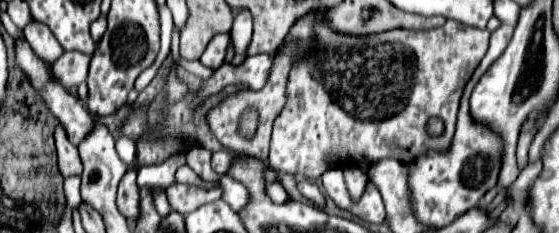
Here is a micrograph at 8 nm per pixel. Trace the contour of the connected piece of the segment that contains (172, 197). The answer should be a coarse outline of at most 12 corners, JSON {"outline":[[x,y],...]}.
{"outline":[[187,184],[167,188],[175,212],[191,212],[215,202],[221,188],[201,190]]}

